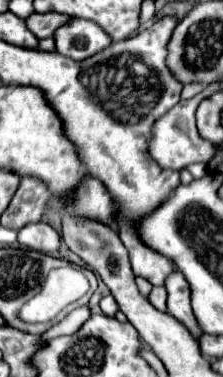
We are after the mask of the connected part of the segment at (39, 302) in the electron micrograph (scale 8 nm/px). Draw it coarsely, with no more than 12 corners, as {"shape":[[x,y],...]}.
{"shape":[[77,268],[51,270],[41,292],[19,310],[23,322],[49,322],[83,298]]}

